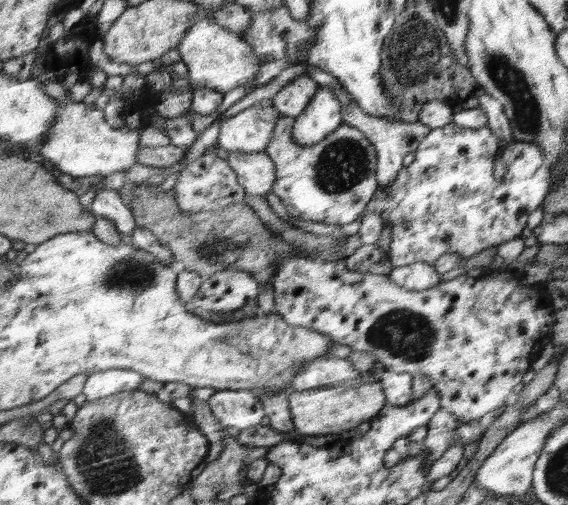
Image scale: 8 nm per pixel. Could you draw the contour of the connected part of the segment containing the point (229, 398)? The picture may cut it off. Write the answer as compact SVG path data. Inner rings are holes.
M219 390L206 403L220 424L235 433L260 424L266 416L263 401L247 390Z

